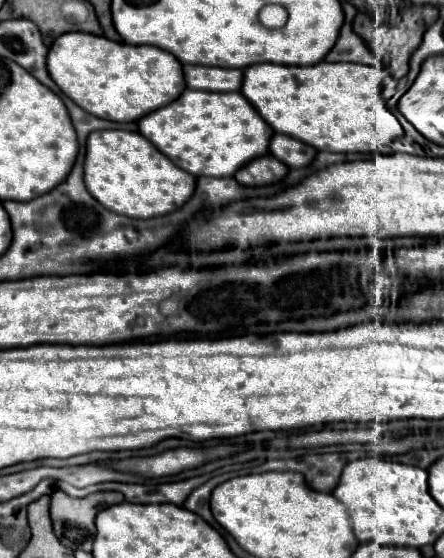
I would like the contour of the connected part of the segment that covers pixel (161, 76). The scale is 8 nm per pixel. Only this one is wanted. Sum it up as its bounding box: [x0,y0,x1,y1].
[48,33,186,123]

